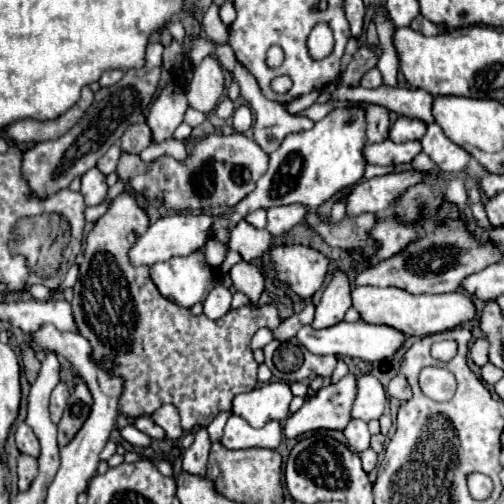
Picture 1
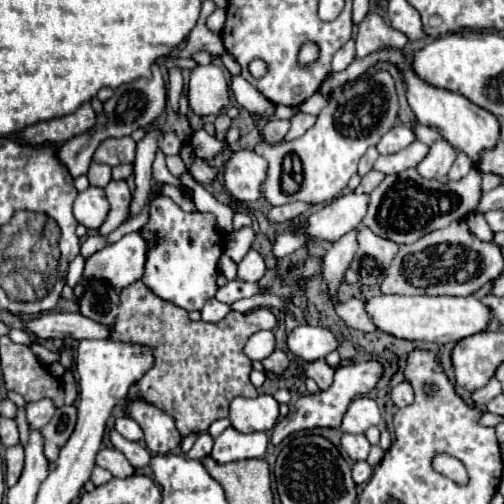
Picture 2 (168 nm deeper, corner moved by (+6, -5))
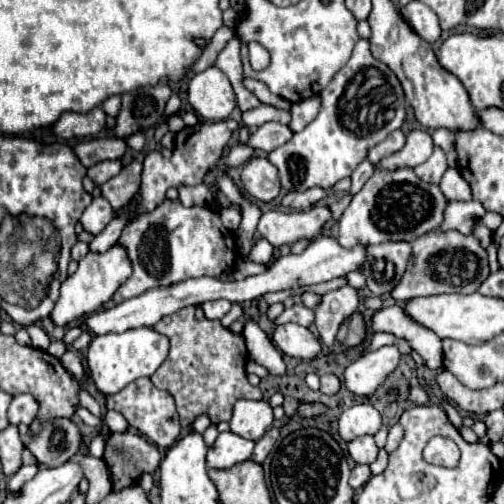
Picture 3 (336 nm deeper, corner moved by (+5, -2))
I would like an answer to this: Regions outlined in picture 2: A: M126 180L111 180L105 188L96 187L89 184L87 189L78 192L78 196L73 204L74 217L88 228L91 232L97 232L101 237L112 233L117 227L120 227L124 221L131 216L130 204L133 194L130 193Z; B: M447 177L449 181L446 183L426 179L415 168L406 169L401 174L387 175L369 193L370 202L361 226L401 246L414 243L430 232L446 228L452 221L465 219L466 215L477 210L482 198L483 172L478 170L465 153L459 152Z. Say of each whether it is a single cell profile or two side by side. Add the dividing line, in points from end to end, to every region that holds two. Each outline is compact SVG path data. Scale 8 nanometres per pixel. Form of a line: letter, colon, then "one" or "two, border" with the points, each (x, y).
A: two, border (105, 188), (104, 193), (108, 202), (107, 215), (96, 231)
B: two, border (475, 166), (462, 178), (449, 180)

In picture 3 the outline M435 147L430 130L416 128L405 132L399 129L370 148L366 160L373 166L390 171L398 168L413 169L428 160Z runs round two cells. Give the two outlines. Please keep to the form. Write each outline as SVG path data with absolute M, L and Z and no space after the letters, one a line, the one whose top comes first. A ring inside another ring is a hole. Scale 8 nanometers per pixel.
M410 129L406 132L405 146L390 156L382 158L378 166L390 171L396 171L398 168L413 169L428 160L435 147L430 130Z
M403 129L395 130L392 134L389 134L387 138L383 139L379 144L370 148L366 160L369 160L373 166L378 166L380 160L394 152L397 152L405 146L406 132Z

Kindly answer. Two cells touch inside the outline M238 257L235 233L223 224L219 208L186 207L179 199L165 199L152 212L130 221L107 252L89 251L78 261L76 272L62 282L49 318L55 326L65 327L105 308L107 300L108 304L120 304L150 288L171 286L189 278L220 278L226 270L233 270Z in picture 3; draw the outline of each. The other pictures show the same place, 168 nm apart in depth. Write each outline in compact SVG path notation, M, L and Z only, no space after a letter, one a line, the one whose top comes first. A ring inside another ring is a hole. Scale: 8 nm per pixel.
M165 199L152 212L130 221L116 243L125 248L133 273L113 294L113 304L135 298L150 288L171 286L189 278L220 278L226 270L233 270L239 257L235 233L223 224L219 208L186 207L179 199Z
M117 243L107 252L102 254L90 252L78 261L79 266L74 274L71 274L62 282L59 289L59 297L55 307L49 313L51 323L58 327L65 327L74 321L80 321L83 317L89 317L98 310L105 308L112 302L113 294L123 282L133 273L131 262L125 248Z

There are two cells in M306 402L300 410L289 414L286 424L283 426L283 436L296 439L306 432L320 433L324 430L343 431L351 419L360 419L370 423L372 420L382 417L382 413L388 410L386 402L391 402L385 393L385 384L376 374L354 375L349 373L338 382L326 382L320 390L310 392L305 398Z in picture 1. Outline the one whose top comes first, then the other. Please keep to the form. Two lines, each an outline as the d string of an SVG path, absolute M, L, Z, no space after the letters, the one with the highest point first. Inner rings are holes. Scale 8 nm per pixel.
M349 373L338 382L326 382L320 390L315 393L310 392L305 398L306 402L300 410L289 414L286 424L283 426L283 436L286 438L296 439L306 432L315 431L320 433L324 430L343 431L351 420L351 410L353 402L357 395L357 375Z
M376 374L357 377L357 395L351 410L351 419L360 419L370 423L382 417L388 410L386 402L391 402L385 393L385 384Z

